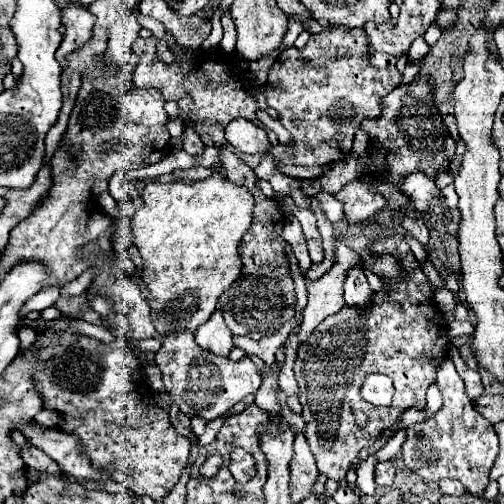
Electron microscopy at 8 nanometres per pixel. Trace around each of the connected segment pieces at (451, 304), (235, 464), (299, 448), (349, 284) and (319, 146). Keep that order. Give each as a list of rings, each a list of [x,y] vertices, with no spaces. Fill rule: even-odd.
[[[435,288],[435,302],[439,304],[439,308],[443,312],[455,312],[457,298],[453,296],[451,290],[447,290],[447,288]]]
[[[233,450],[231,454],[231,462],[229,462],[229,470],[233,474],[233,478],[237,482],[247,482],[253,478],[255,474],[255,462],[253,462],[253,456],[249,452],[243,452],[243,450]]]
[[[303,434],[295,436],[293,460],[289,462],[289,470],[291,470],[291,482],[289,482],[291,496],[293,496],[293,502],[299,502],[311,492],[311,488],[319,476],[315,458],[313,458]]]
[[[363,260],[347,270],[345,278],[345,304],[355,308],[367,308],[373,298],[373,290],[367,284],[367,278],[363,274]]]
[[[333,24],[327,26],[327,30],[313,34],[311,40],[301,50],[289,48],[277,58],[277,62],[269,72],[265,96],[267,104],[281,114],[281,124],[293,134],[295,148],[293,152],[289,152],[283,144],[271,148],[271,156],[275,160],[283,160],[289,164],[303,164],[303,166],[315,166],[315,164],[327,166],[351,152],[353,136],[359,130],[361,122],[367,118],[381,116],[379,100],[389,92],[393,92],[393,88],[397,88],[401,80],[401,74],[397,72],[395,66],[373,68],[369,60],[365,60],[365,52],[367,52],[367,40],[361,28],[345,28],[343,24]]]

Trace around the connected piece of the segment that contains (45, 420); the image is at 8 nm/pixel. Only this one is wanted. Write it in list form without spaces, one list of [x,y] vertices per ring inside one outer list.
[[[42,410],[33,419],[47,427],[57,426],[60,414],[54,410]]]

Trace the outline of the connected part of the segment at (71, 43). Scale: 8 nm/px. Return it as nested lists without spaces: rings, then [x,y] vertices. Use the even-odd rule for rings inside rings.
[[[69,6],[65,10],[61,10],[61,24],[67,28],[61,46],[57,48],[57,60],[61,64],[61,68],[67,68],[67,60],[65,56],[71,54],[73,50],[81,48],[83,44],[87,44],[87,40],[91,38],[91,30],[95,24],[95,16],[87,10],[87,8],[75,8]]]

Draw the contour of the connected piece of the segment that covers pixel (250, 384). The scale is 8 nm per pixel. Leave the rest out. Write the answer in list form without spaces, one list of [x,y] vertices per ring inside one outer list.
[[[191,332],[167,336],[155,354],[155,364],[163,374],[165,390],[169,392],[171,402],[179,408],[181,414],[189,418],[199,416],[203,420],[213,420],[225,416],[233,404],[249,394],[255,394],[261,386],[261,376],[247,356],[237,362],[225,356],[213,356],[213,352],[199,348]]]

